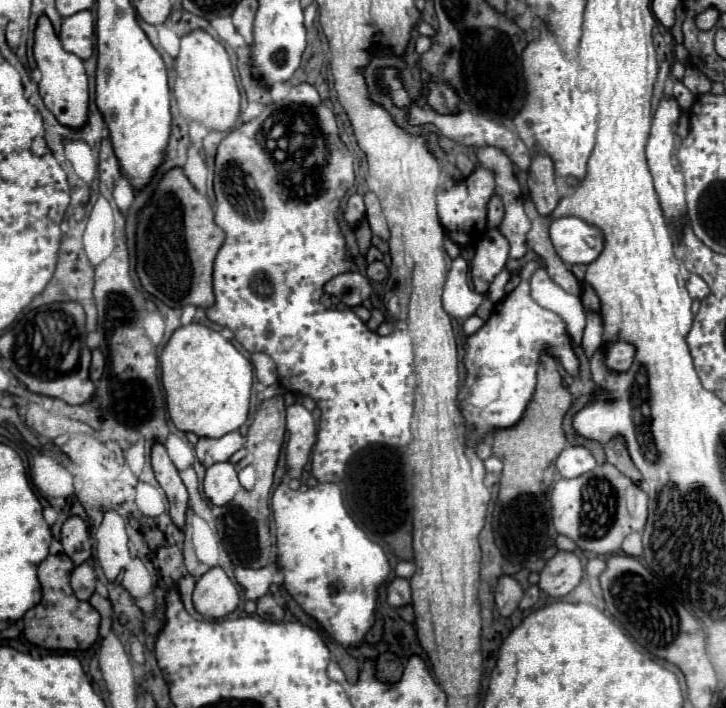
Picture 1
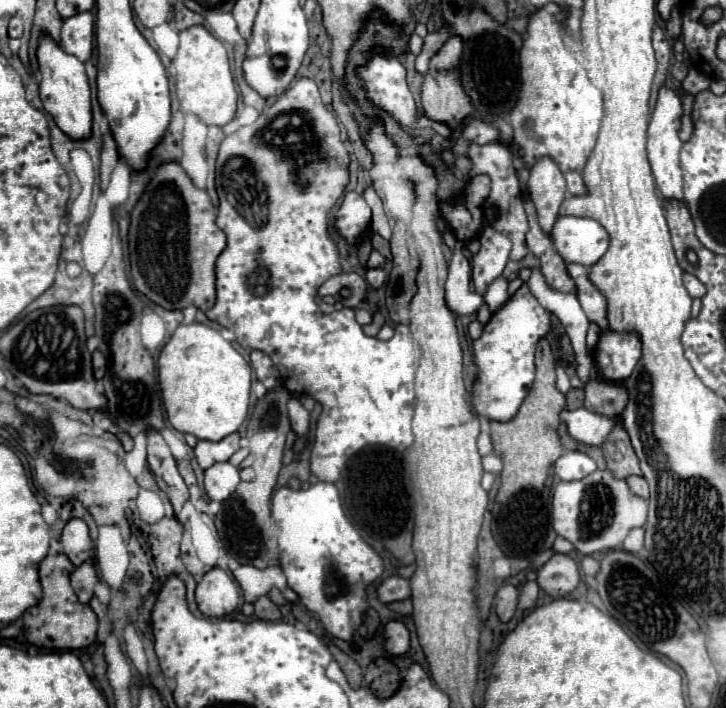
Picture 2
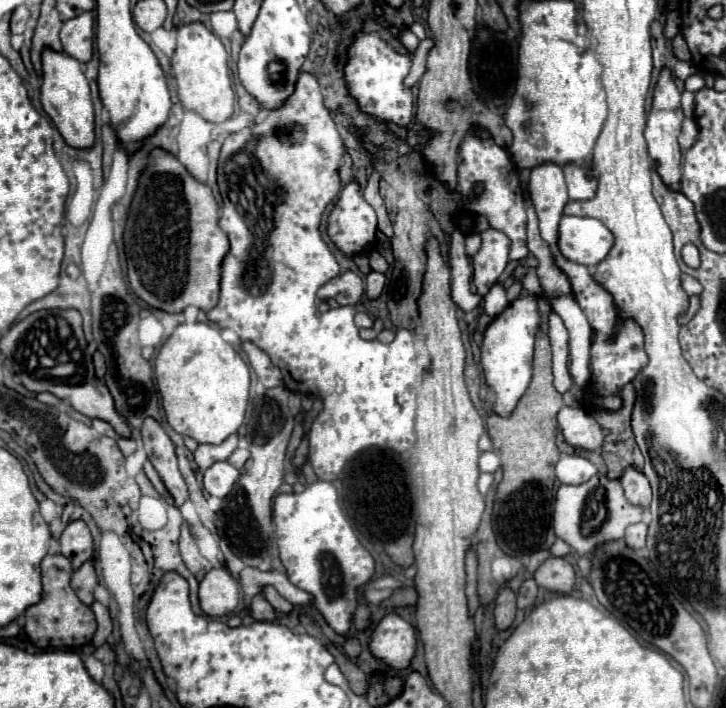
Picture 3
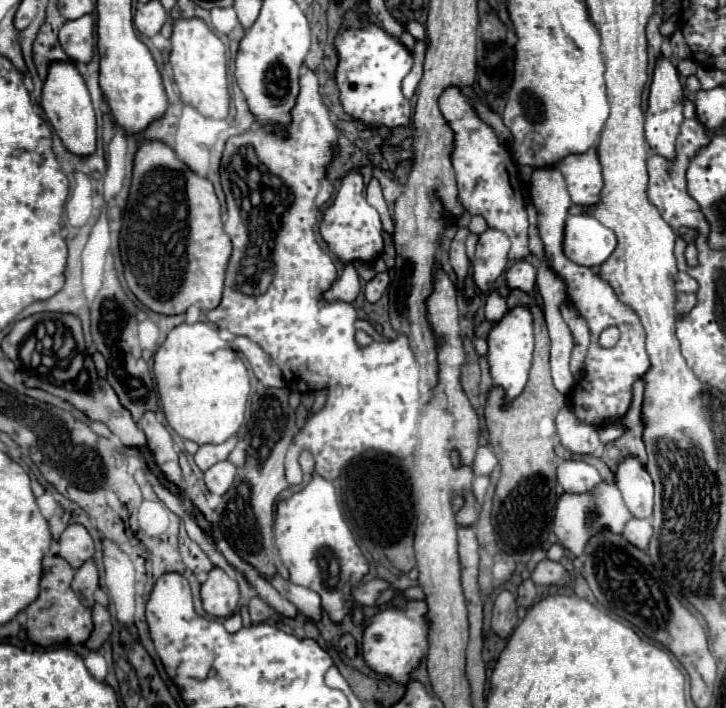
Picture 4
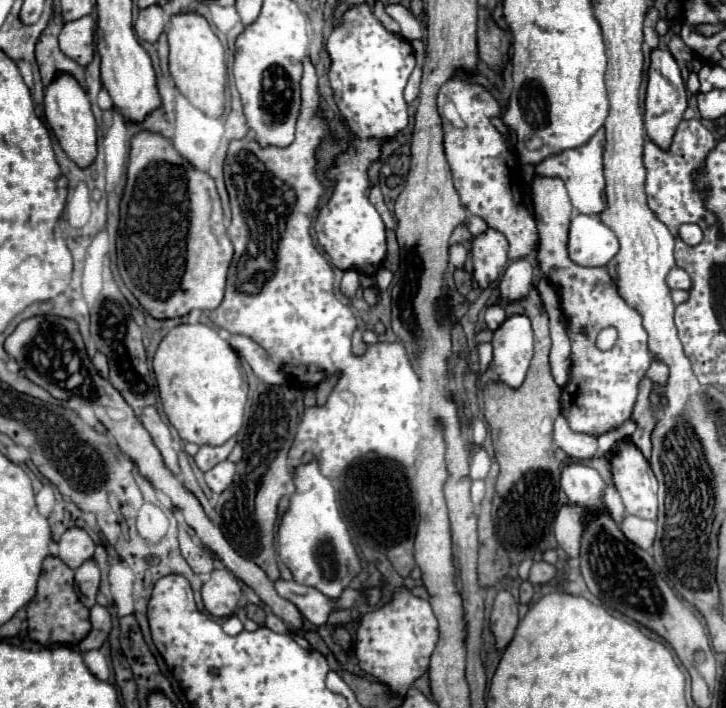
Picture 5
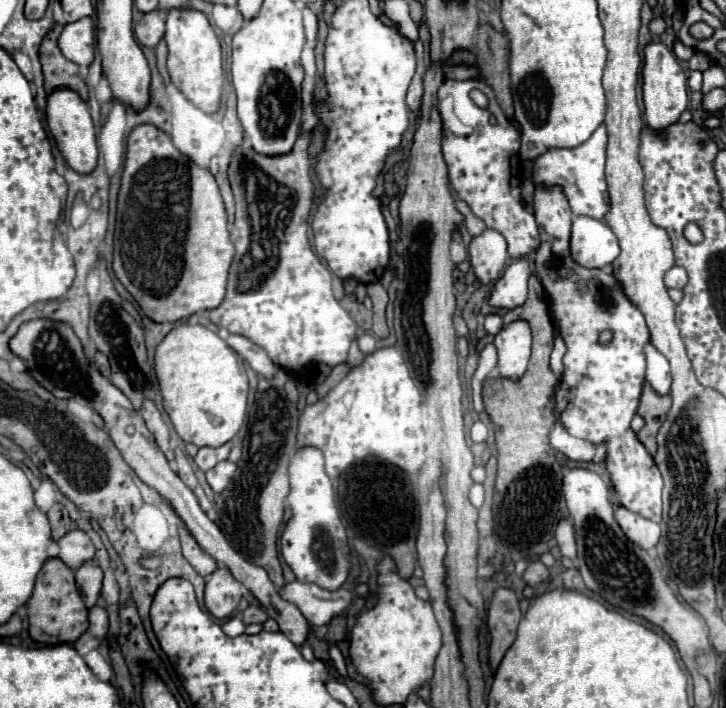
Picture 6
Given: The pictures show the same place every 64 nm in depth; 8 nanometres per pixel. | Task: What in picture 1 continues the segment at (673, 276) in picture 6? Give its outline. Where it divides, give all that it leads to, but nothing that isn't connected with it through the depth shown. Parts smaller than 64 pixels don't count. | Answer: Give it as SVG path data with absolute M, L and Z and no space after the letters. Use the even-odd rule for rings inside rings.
M690 274L690 276L688 276L686 288L688 288L690 296L692 296L692 298L698 298L698 300L702 300L704 296L708 296L708 292L710 292L708 286L706 286L706 282L704 282L700 276L696 276L696 274Z

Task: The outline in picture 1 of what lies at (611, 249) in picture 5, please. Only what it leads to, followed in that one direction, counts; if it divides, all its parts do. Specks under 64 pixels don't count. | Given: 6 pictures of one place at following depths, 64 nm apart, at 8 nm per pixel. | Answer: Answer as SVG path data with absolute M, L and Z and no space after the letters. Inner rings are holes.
M564 216L552 222L550 238L564 264L592 264L604 250L602 230L576 216Z

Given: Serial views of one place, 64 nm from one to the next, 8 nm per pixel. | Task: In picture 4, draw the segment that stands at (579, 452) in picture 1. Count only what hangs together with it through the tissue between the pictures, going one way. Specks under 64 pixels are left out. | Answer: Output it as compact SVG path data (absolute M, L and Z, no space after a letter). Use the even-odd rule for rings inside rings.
M564 460L558 466L558 482L568 494L590 494L600 480L598 470L582 460Z

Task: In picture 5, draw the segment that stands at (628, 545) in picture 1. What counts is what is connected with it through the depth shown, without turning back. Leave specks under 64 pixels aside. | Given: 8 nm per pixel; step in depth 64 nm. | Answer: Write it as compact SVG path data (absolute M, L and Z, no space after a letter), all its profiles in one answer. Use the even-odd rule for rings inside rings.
M624 516L624 520L620 522L620 530L624 532L624 536L628 536L628 540L632 540L636 546L648 550L654 544L656 538L656 522L654 520L644 520L638 516Z

